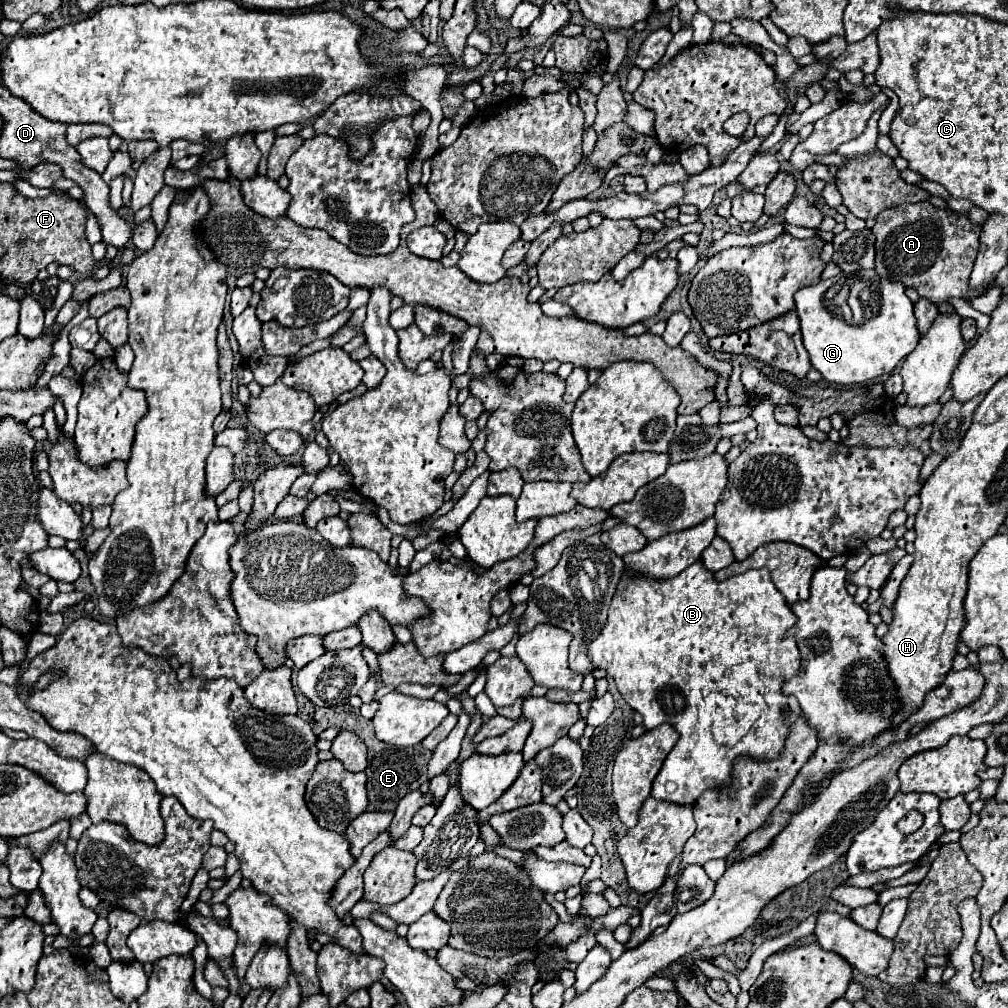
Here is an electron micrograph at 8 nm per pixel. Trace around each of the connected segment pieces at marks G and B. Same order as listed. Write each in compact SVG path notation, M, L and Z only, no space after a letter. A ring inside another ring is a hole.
M860 270L852 274L842 272L834 278L798 290L794 300L802 324L802 340L810 354L812 366L828 382L836 382L840 386L866 384L872 378L890 374L898 366L898 362L904 360L916 348L920 340L916 316L912 312L910 298L904 294L904 284L880 278L874 270Z
M696 560L690 568L682 570L678 576L672 576L670 580L664 580L662 584L654 584L654 580L634 580L634 584L618 584L618 590L616 590L612 604L610 604L610 610L608 610L608 622L602 628L600 636L590 644L590 660L598 668L604 668L608 672L608 676L614 678L616 688L622 694L622 698L636 712L640 712L644 716L646 728L654 728L654 726L668 722L680 732L680 740L670 750L670 754L666 756L658 776L654 778L654 784L652 784L652 796L654 798L658 798L658 800L662 798L662 800L678 802L678 804L694 804L694 800L704 790L730 784L730 770L732 770L732 762L734 762L736 756L748 754L748 756L754 756L754 758L760 758L760 760L774 760L774 758L780 756L780 752L784 748L784 740L788 736L788 730L794 724L794 720L798 720L798 716L800 716L798 700L792 698L792 696L784 696L784 692L782 692L784 682L788 678L796 676L798 668L800 668L800 652L794 644L794 638L784 638L786 630L794 624L796 624L796 616L794 616L794 612L790 612L788 602L784 600L784 596L774 586L768 568L748 570L744 574L738 574L738 576L732 576L732 578L718 582L714 578L714 572L706 570L702 560Z

